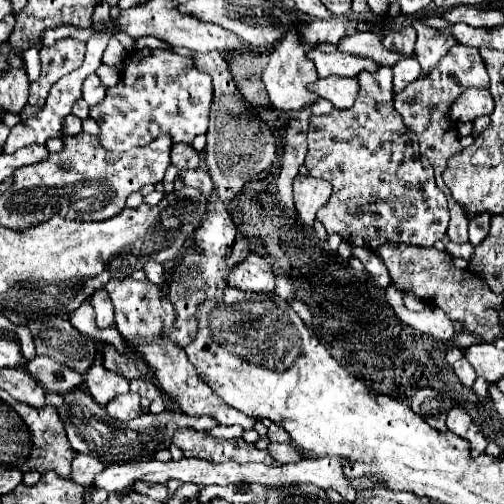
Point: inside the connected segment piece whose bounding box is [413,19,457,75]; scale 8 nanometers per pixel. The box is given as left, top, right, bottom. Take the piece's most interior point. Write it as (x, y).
(431, 45)

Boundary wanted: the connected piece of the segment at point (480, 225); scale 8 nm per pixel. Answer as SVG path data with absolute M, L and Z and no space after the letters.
M479 213L479 215L471 217L471 223L469 223L469 243L479 245L479 241L483 241L483 237L489 231L489 221L491 221L489 213Z

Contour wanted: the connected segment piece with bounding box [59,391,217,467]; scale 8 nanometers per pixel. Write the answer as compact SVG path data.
M73 391L73 393L65 395L63 407L59 407L59 415L65 423L67 439L69 439L71 447L77 453L97 457L107 467L117 465L117 463L123 465L125 461L147 461L149 457L153 457L155 451L167 449L171 445L171 437L179 427L193 427L193 429L217 427L217 421L213 421L213 417L189 417L189 415L185 415L181 411L173 411L173 409L169 409L167 413L159 413L159 415L147 413L129 423L123 423L123 421L109 417L105 407L97 405L93 401L93 397L89 397L87 393L81 393L81 391Z

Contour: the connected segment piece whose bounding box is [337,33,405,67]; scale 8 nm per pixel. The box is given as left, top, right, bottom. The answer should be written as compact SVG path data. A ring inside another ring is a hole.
M355 33L351 37L345 37L337 47L343 53L351 53L351 55L359 55L359 57L369 57L369 59L379 61L381 65L389 65L389 67L393 67L399 59L405 57L401 53L387 51L383 47L381 37L377 33Z

